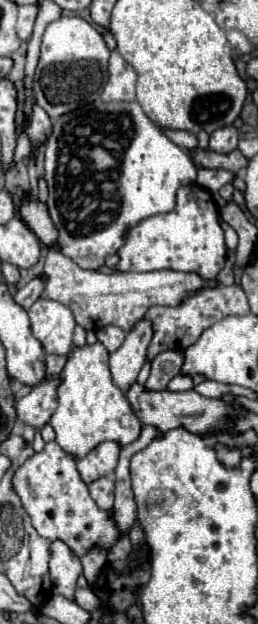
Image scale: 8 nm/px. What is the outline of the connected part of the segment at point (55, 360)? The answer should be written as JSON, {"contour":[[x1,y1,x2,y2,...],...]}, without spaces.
{"contour":[[48,355,48,357,46,357,46,373,48,373,48,377,58,375,58,373,62,371,64,363,66,363,66,357,60,357,60,355]]}

